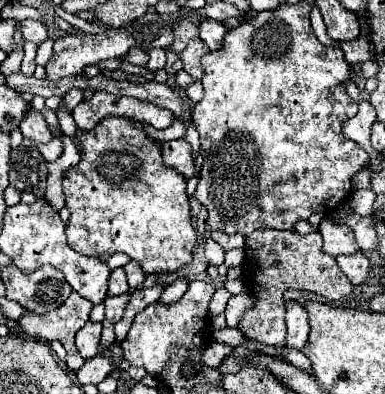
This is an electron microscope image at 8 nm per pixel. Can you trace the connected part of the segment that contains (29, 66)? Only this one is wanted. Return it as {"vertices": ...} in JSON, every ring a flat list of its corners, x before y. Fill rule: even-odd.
{"vertices":[[27,41,27,43,23,45,23,49,25,49,25,57,23,57,23,61,21,61,21,73,31,77,34,74,35,67,37,67,37,63,35,63,35,51,37,51,37,45]]}

